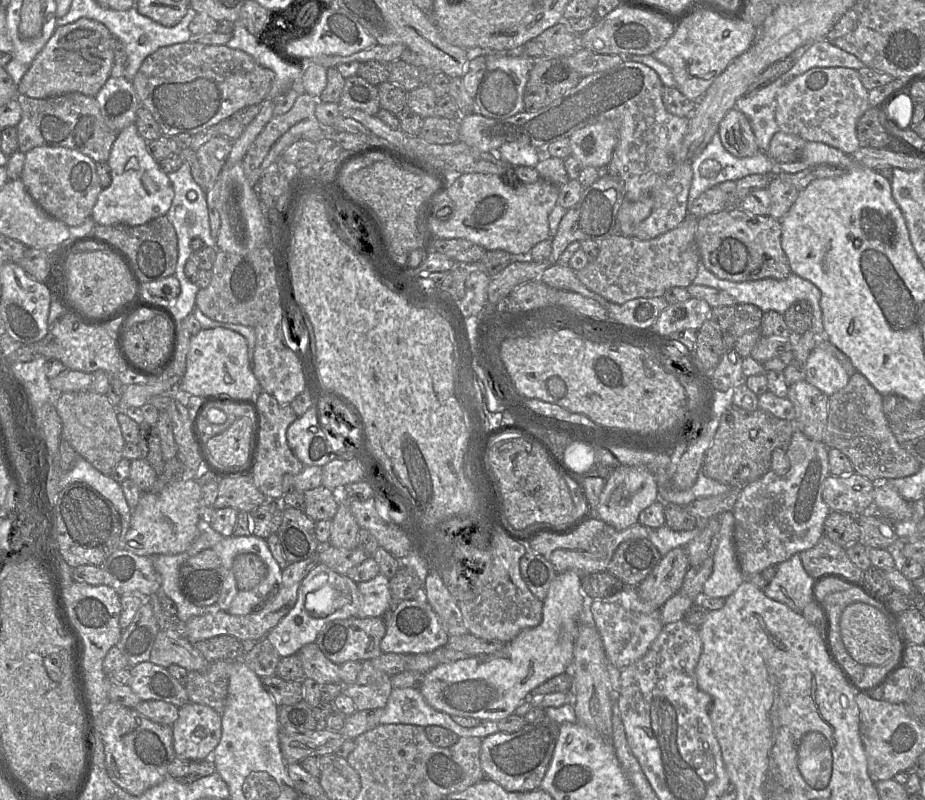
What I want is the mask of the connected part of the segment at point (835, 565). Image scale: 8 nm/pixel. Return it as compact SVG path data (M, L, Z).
M826 536L799 554L806 573L814 580L826 574L841 574L850 580L862 582L863 571L850 561L845 548Z

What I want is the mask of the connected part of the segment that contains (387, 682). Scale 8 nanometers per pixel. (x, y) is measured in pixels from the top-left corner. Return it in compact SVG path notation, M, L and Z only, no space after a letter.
M364 661L357 680L344 685L342 693L352 698L359 711L384 709L392 691L391 676L375 668L371 661Z

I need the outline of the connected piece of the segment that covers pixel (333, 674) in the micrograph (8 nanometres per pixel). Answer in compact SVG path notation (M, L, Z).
M316 642L303 646L296 655L302 663L305 678L311 678L320 685L341 683L341 665L330 661Z

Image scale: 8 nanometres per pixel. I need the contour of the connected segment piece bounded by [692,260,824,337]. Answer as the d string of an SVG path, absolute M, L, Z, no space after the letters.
M702 261L698 263L697 276L692 282L693 285L707 286L723 290L730 294L737 302L737 304L752 304L757 306L763 313L768 311L775 311L781 315L796 301L807 301L813 313L813 320L811 331L815 336L824 337L824 327L822 322L822 310L820 307L821 292L820 290L808 280L805 280L794 273L791 273L786 279L776 280L766 278L762 280L749 282L733 282L716 277L713 273L706 269Z

